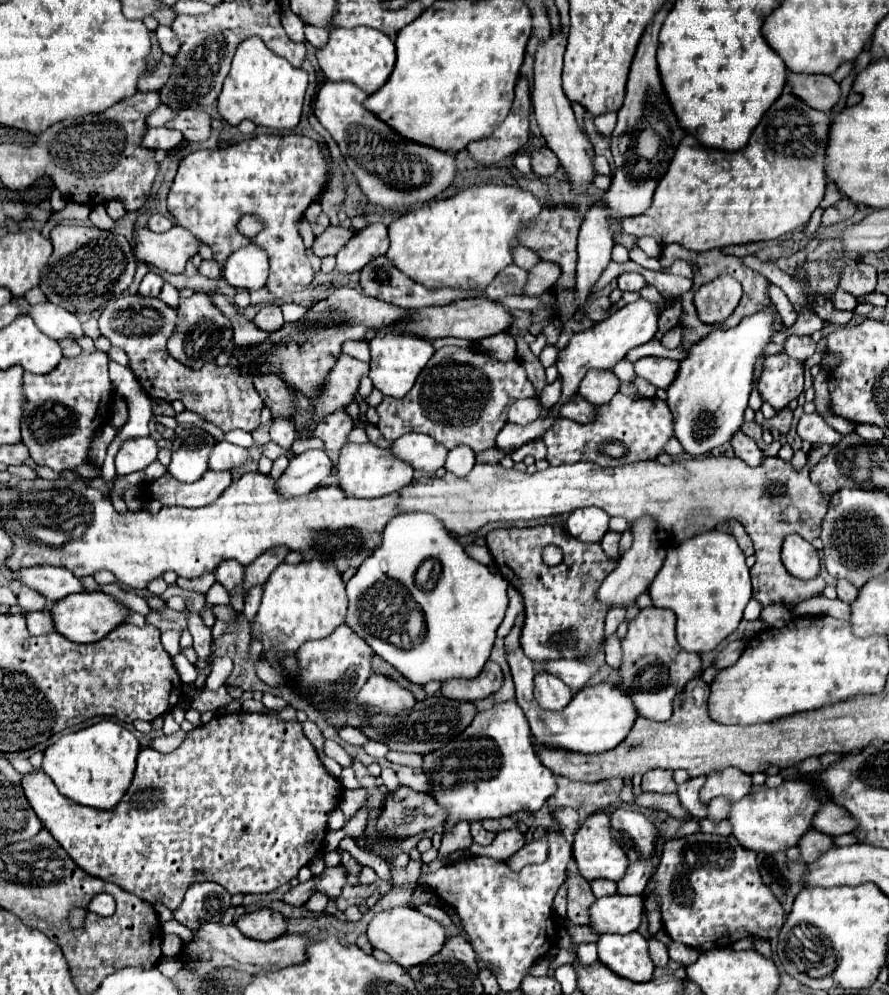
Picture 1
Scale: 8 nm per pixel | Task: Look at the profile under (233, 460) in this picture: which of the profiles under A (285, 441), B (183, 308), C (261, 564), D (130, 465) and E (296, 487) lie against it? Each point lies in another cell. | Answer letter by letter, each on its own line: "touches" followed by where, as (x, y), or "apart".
A: apart
B: apart
C: apart
D: apart
E: apart

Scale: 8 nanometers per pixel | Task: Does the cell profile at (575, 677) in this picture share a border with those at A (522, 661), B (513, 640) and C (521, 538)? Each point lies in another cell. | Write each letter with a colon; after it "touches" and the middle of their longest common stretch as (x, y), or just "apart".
A: touches (581, 688)
B: apart
C: touches (578, 658)

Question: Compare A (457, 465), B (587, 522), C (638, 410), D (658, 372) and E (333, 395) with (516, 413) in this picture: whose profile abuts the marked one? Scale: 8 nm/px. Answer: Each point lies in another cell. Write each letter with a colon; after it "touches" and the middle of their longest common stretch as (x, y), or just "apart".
A: apart
B: apart
C: apart
D: apart
E: apart

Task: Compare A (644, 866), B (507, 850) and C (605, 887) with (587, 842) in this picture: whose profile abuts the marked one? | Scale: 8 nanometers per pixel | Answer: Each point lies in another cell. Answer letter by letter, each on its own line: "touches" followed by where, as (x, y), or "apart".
A: touches (624, 872)
B: apart
C: touches (603, 878)

